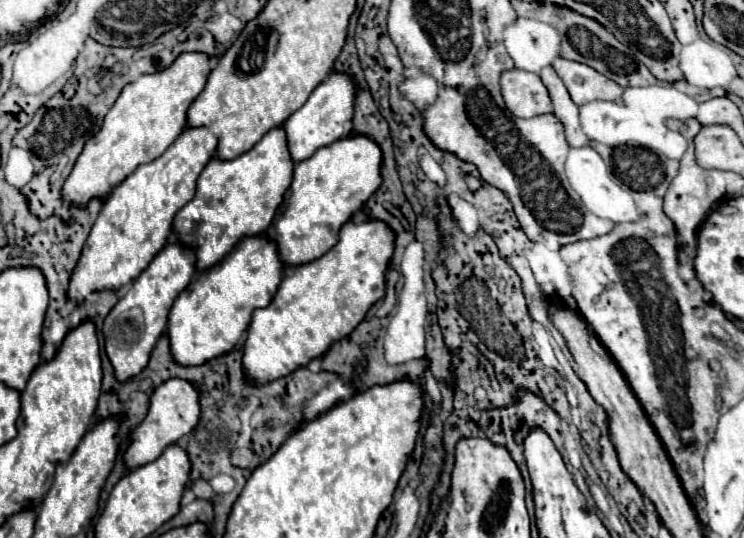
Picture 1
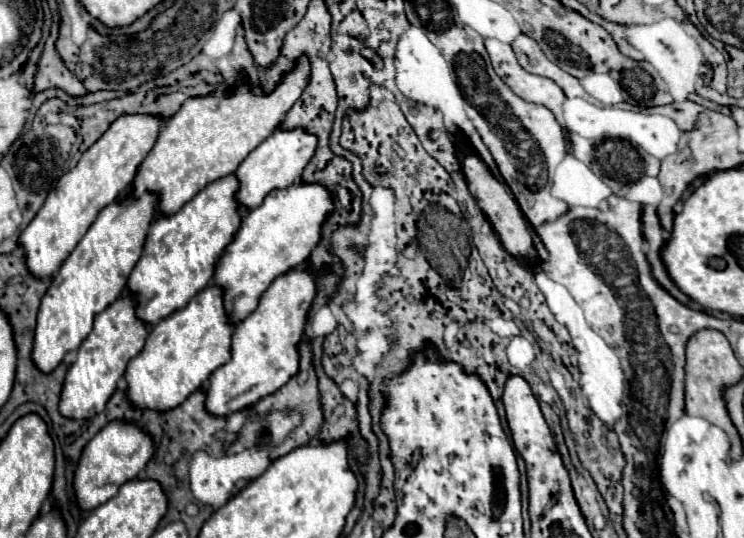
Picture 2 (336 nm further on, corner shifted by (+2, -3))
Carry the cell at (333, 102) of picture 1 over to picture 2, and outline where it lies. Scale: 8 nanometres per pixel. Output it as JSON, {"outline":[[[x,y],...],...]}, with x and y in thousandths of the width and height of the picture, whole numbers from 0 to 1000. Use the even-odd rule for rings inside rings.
{"outline":[[[370,242],[359,260],[353,260],[316,316],[316,327],[321,335],[321,353],[316,361],[316,375],[324,390],[340,390],[345,387],[356,364],[372,349],[386,349],[397,335],[405,331],[407,312],[418,297],[418,286],[423,286],[426,257],[421,249],[407,249],[407,242]]]}

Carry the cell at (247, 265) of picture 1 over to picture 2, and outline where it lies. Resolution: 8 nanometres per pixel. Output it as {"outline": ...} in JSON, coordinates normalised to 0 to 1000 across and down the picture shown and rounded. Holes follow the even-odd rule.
{"outline":[[[278,532],[246,576],[208,602],[198,621],[192,651],[173,669],[168,688],[168,732],[176,755],[224,766],[246,751],[254,732],[278,710],[286,688],[308,673],[310,621],[313,606],[300,599],[300,554],[294,554],[289,532]]]}

